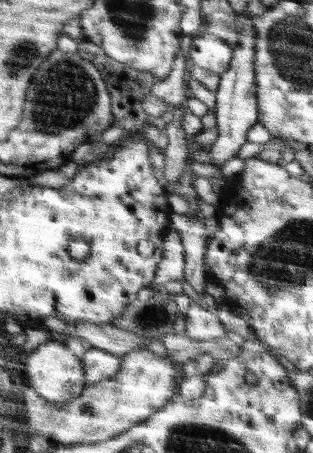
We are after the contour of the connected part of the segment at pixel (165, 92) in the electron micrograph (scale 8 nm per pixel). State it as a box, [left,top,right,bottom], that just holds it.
[152,51,191,106]

